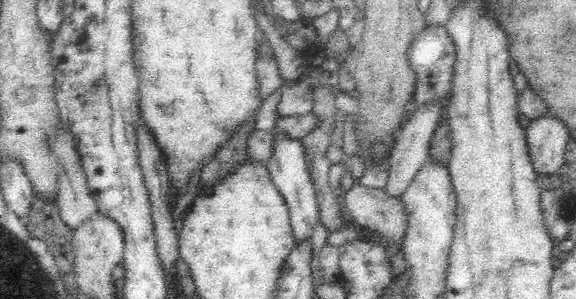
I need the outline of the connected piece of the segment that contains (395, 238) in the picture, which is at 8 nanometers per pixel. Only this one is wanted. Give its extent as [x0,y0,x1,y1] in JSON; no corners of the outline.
[341,182,408,275]

